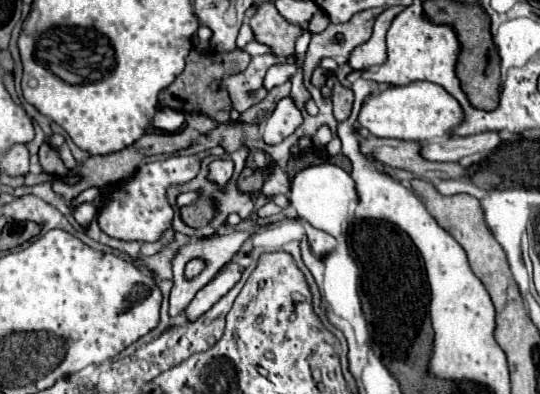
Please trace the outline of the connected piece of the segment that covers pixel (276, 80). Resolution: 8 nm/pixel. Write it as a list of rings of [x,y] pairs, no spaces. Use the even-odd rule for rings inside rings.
[[[285,63],[285,65],[275,65],[275,67],[271,67],[271,71],[267,73],[267,77],[265,77],[265,81],[263,81],[263,87],[265,87],[267,91],[271,91],[275,85],[287,81],[295,71],[297,71],[295,65],[287,65],[287,63]]]

